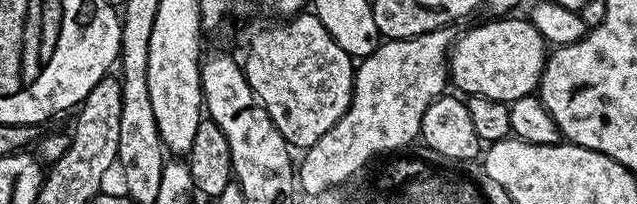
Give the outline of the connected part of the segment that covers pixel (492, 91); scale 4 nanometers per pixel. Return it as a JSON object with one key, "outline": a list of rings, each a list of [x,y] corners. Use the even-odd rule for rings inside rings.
{"outline":[[[502,16],[497,20],[490,20],[494,22],[486,22],[483,26],[474,26],[470,31],[467,32],[466,35],[459,37],[457,41],[455,41],[449,55],[448,55],[448,78],[452,83],[453,89],[455,91],[461,92],[463,95],[469,96],[471,94],[479,94],[480,96],[488,96],[488,100],[500,100],[504,103],[515,102],[516,100],[520,100],[524,96],[528,96],[529,94],[534,94],[537,91],[538,84],[542,80],[542,72],[546,67],[546,60],[548,57],[548,43],[542,39],[540,36],[540,32],[535,28],[532,23],[527,20],[525,17],[522,18],[514,18],[518,16]]]}

